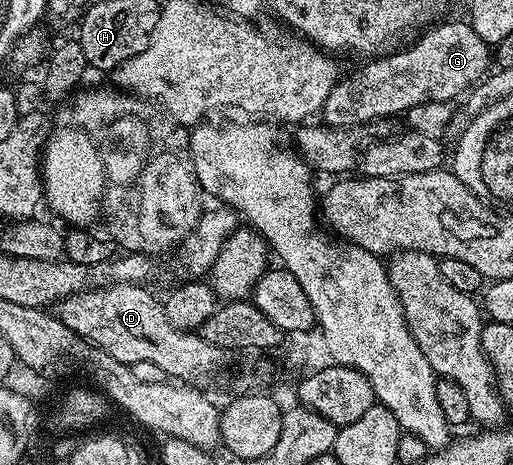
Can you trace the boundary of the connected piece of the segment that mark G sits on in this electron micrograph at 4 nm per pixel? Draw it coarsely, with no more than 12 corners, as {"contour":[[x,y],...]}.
{"contour":[[434,23],[342,75],[324,123],[352,130],[464,97],[491,48]]}

